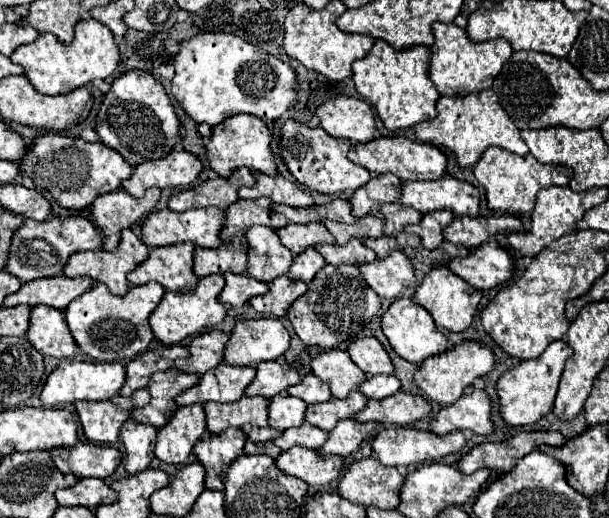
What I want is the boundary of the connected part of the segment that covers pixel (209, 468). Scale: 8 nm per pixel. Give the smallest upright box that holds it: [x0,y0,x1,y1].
[194,429,246,491]

